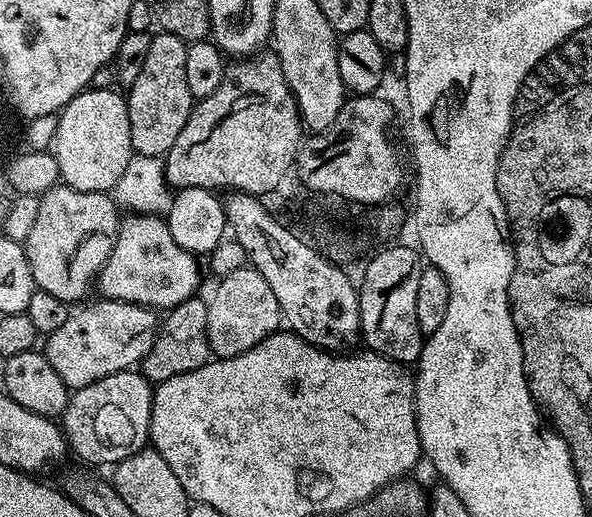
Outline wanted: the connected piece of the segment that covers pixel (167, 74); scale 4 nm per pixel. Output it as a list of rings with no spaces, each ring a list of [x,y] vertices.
[[[163,30],[152,36],[150,50],[146,53],[146,62],[142,62],[142,70],[138,70],[138,78],[127,89],[126,99],[130,118],[130,138],[132,150],[137,156],[167,156],[170,146],[182,134],[182,126],[186,126],[186,118],[190,118],[194,103],[190,94],[190,86],[186,86],[186,50],[188,44],[182,38]]]

